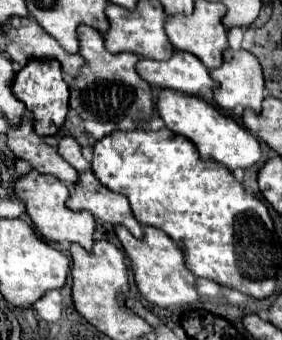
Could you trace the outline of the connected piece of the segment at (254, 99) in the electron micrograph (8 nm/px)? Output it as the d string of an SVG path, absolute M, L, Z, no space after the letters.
M225 49L223 65L219 69L211 71L211 79L217 83L215 101L221 109L225 109L227 113L233 113L237 107L241 107L241 109L251 107L255 113L261 113L261 103L265 99L265 79L263 79L263 71L261 71L261 65L255 55L251 55L249 51L243 51L243 49L241 51Z

